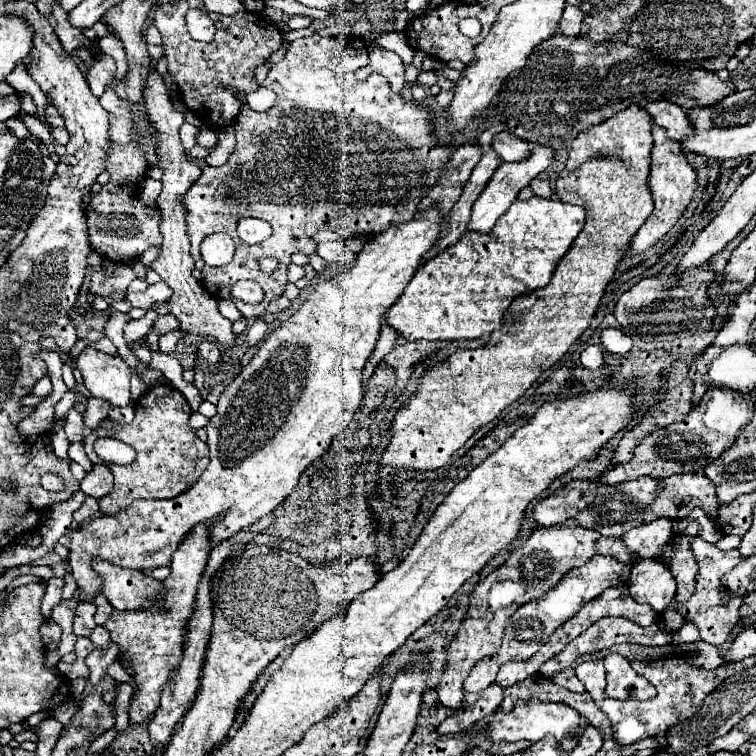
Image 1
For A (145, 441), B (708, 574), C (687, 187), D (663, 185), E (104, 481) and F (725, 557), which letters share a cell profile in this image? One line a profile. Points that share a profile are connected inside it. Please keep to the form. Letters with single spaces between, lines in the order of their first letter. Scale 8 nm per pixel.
A
B F
C D
E

